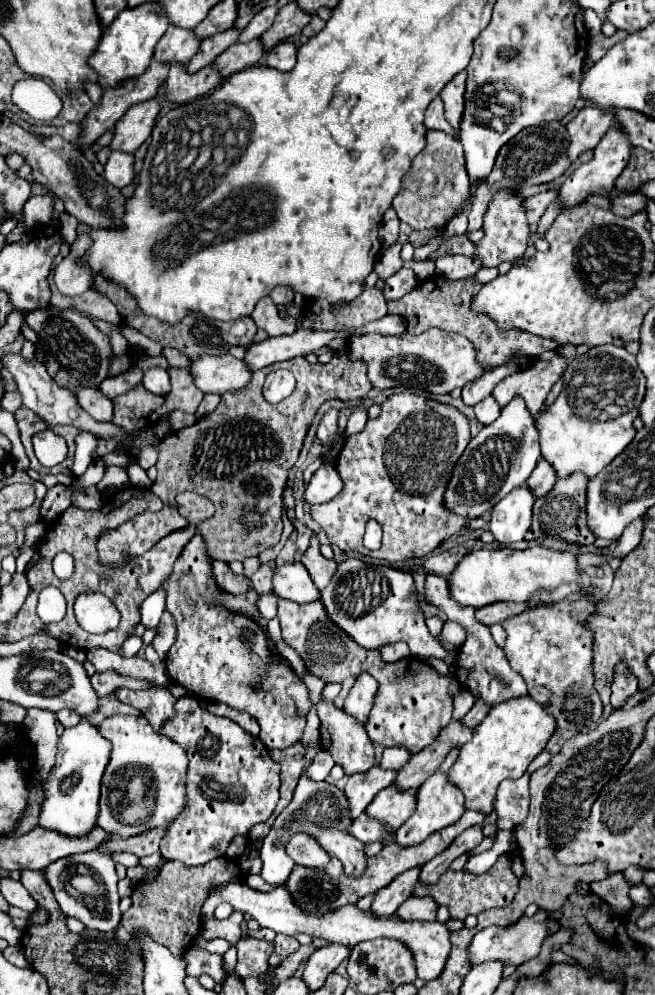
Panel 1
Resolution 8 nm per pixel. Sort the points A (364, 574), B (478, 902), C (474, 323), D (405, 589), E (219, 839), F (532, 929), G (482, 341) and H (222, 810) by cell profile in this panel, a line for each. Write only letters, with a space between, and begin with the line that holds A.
A D
B
C G
E H
F

